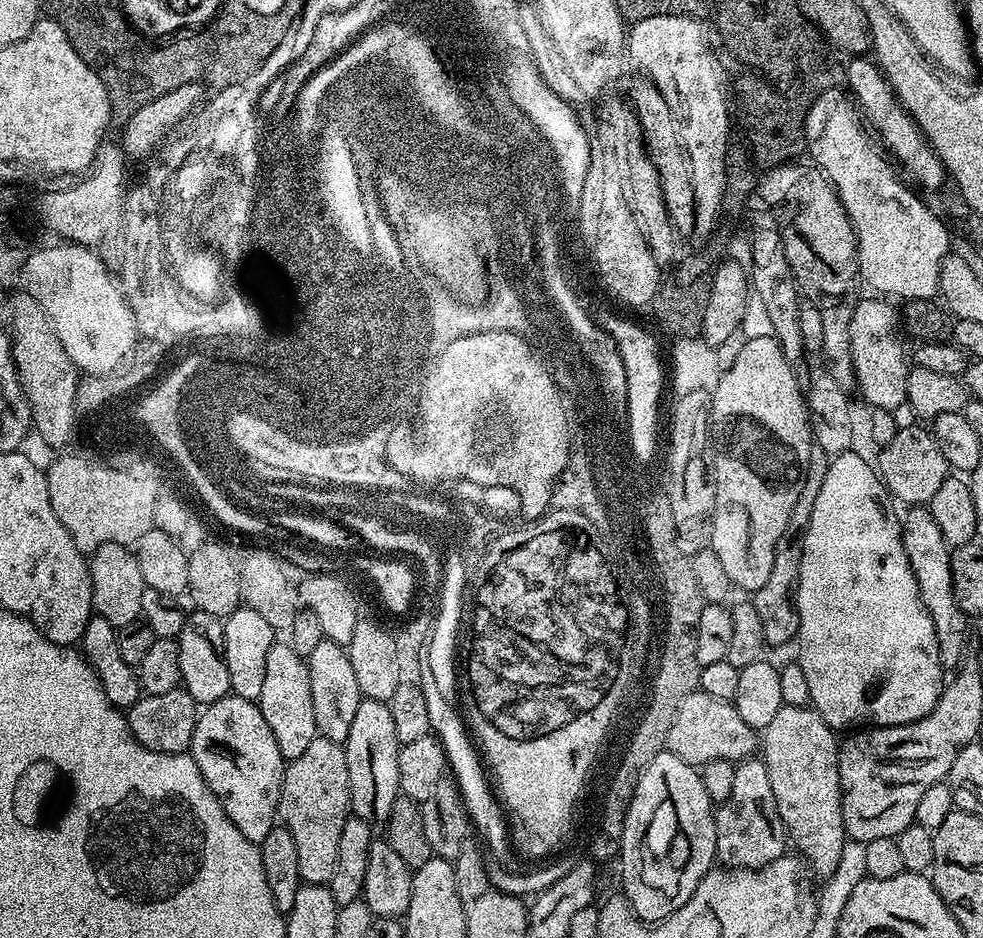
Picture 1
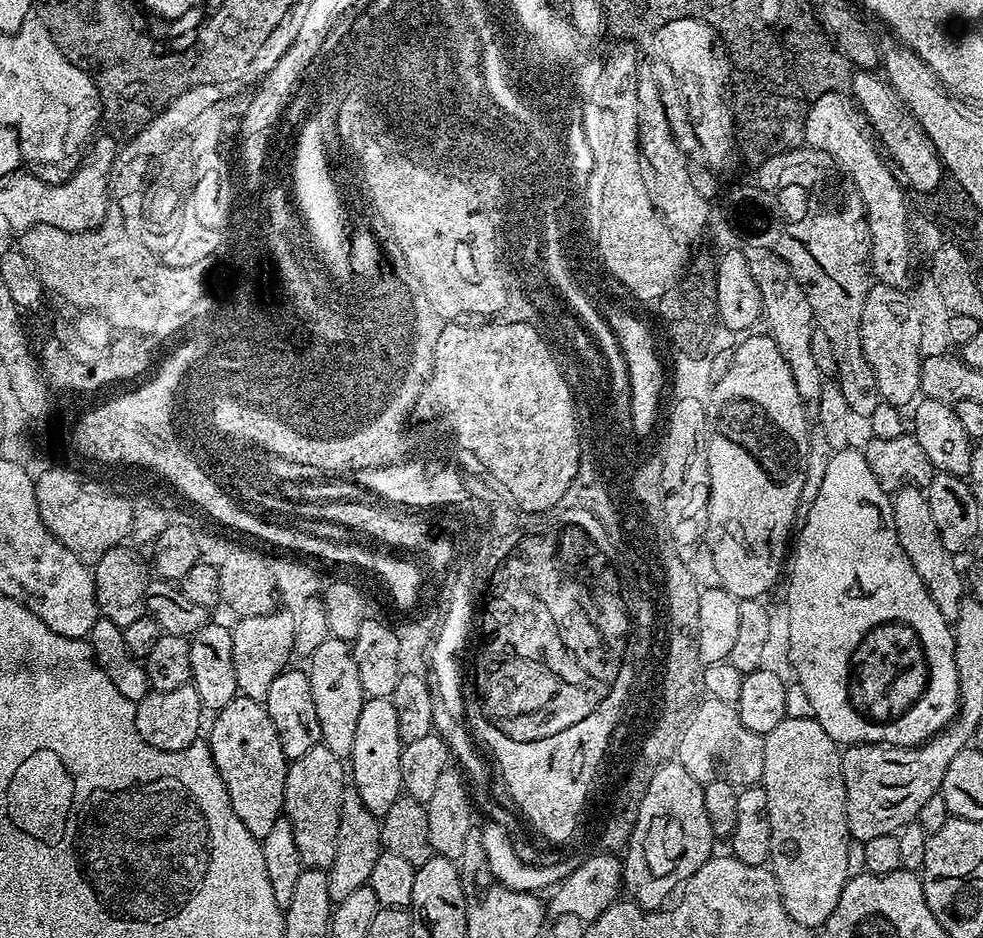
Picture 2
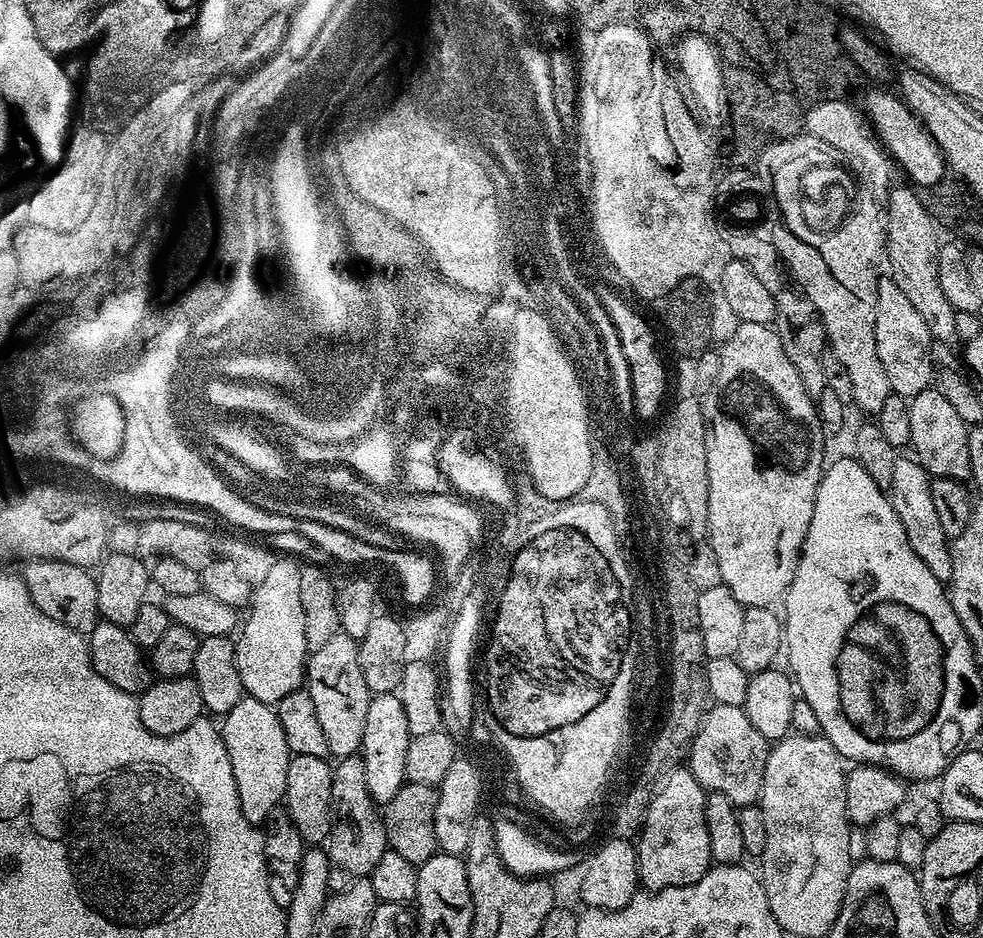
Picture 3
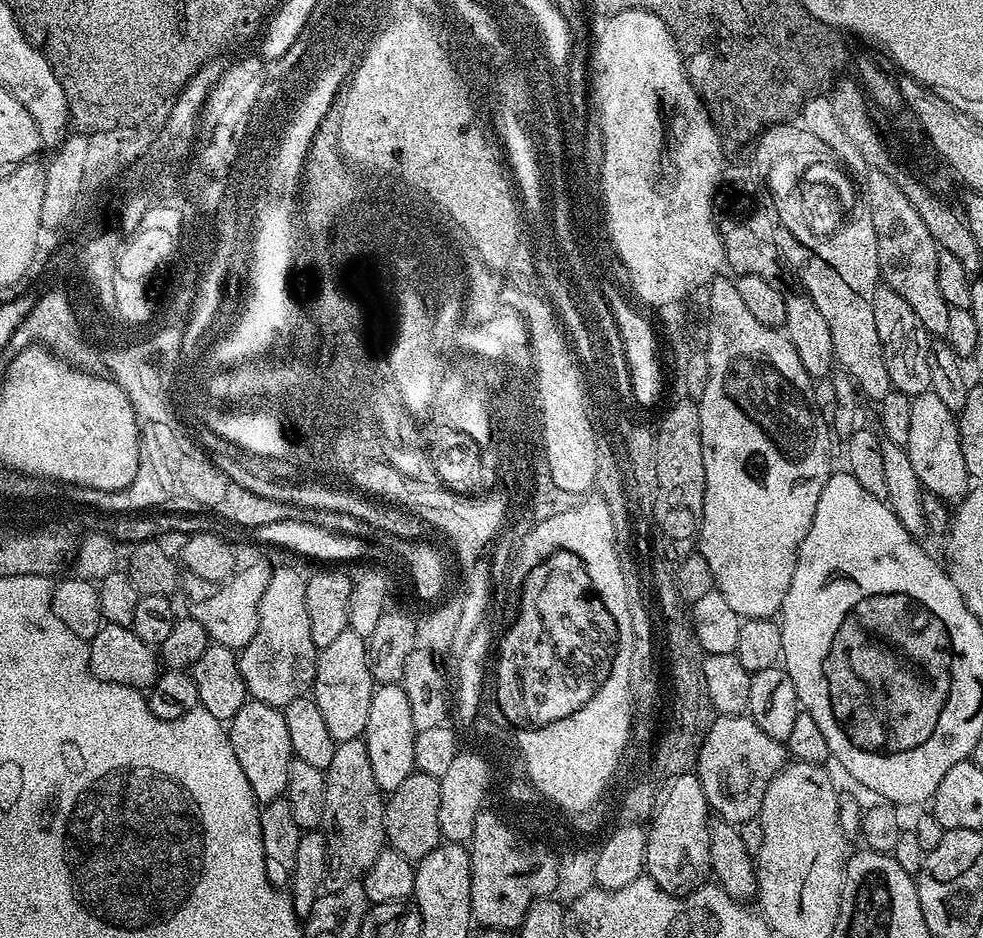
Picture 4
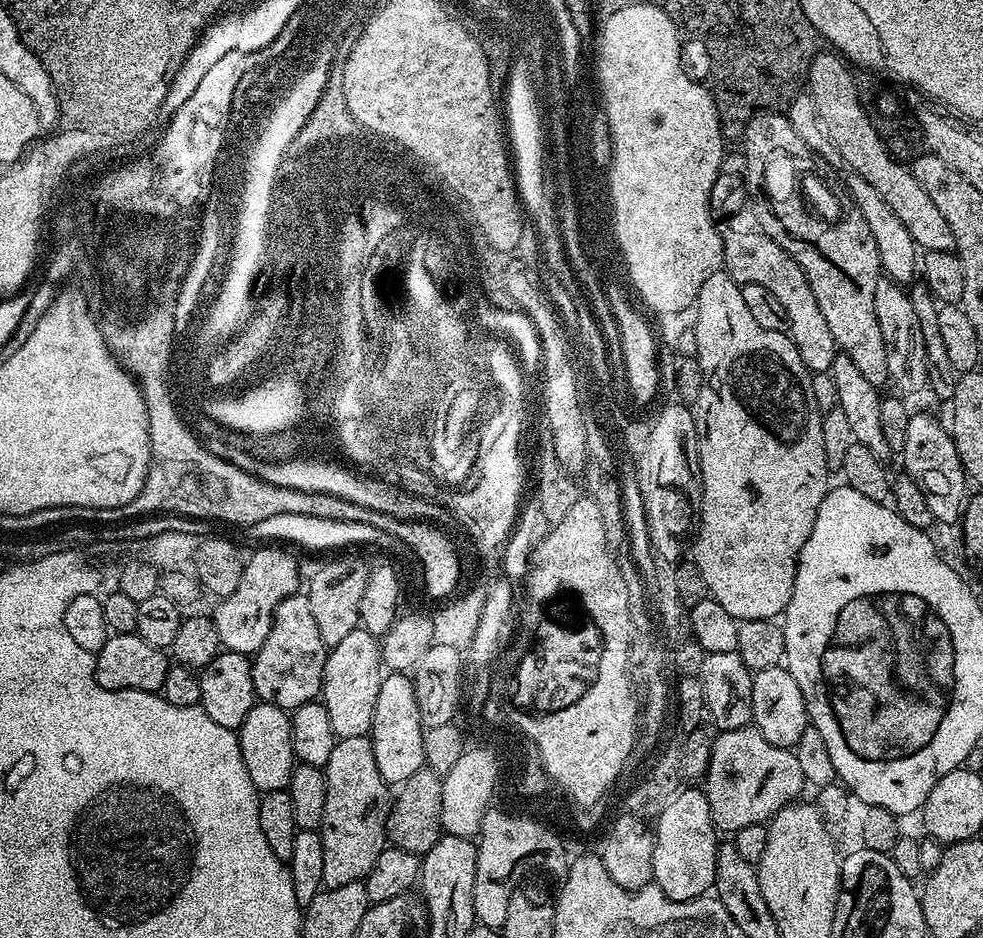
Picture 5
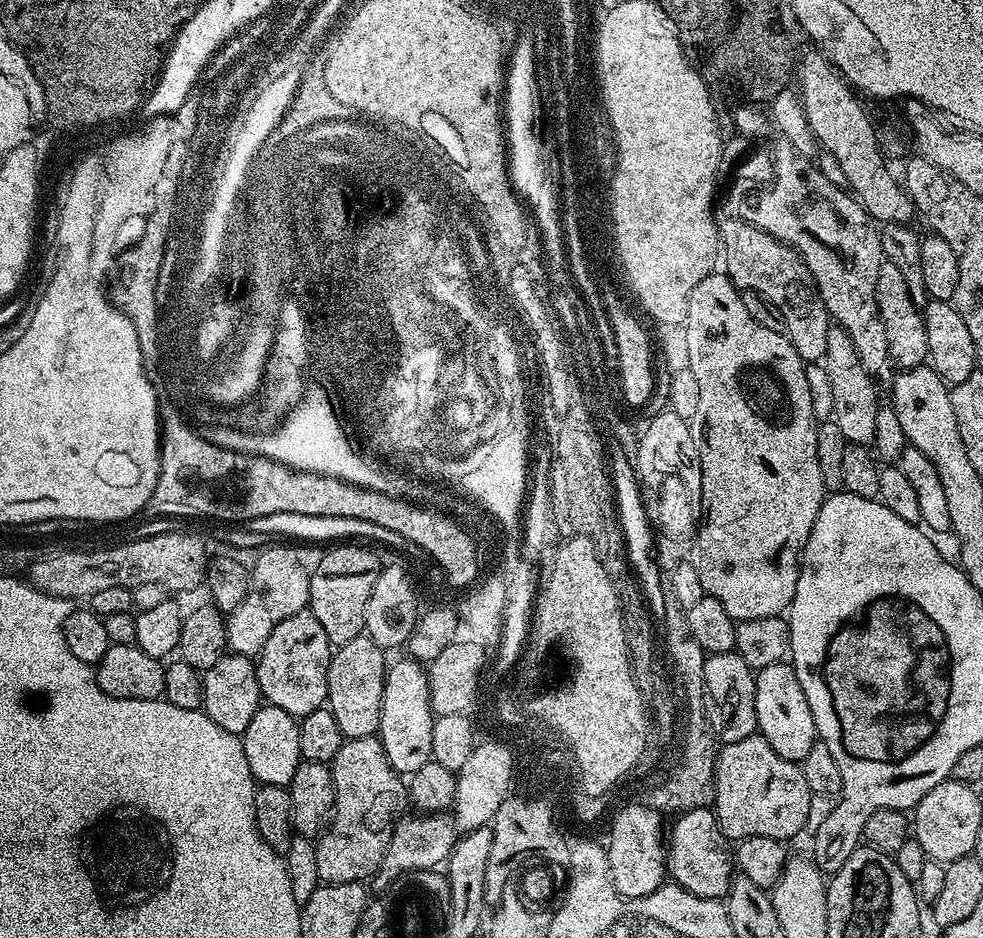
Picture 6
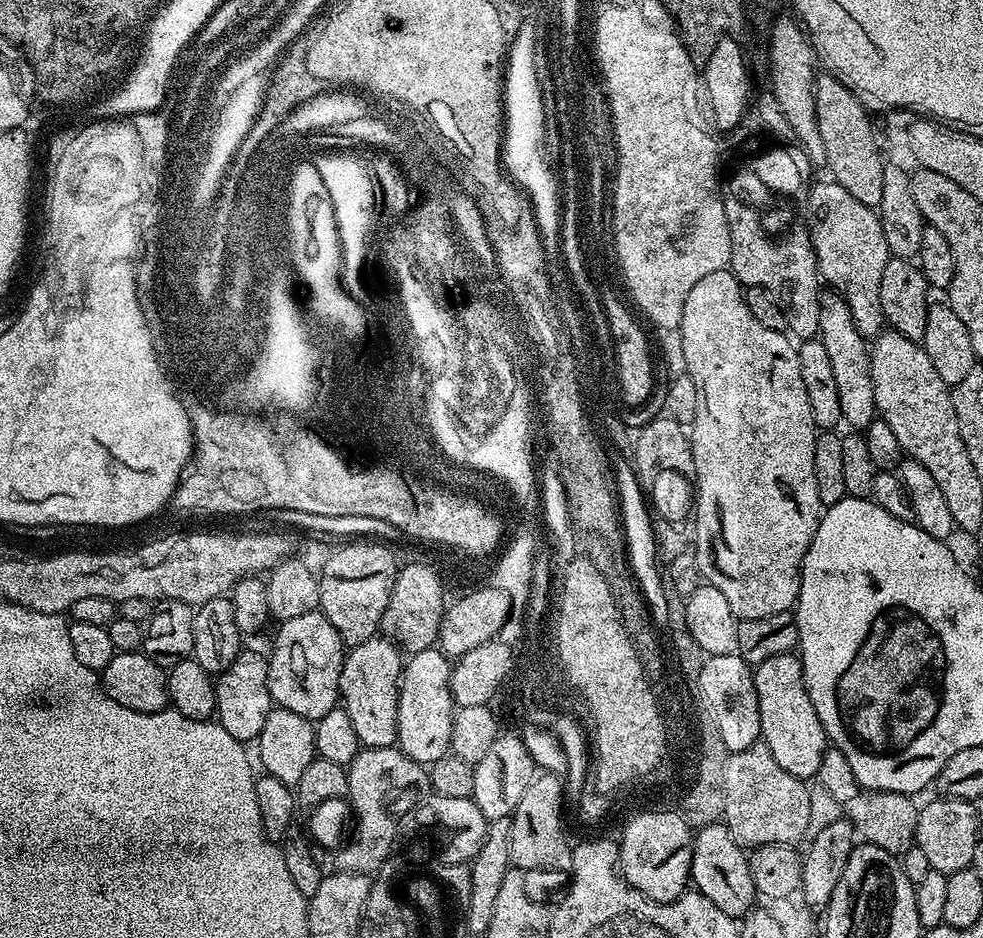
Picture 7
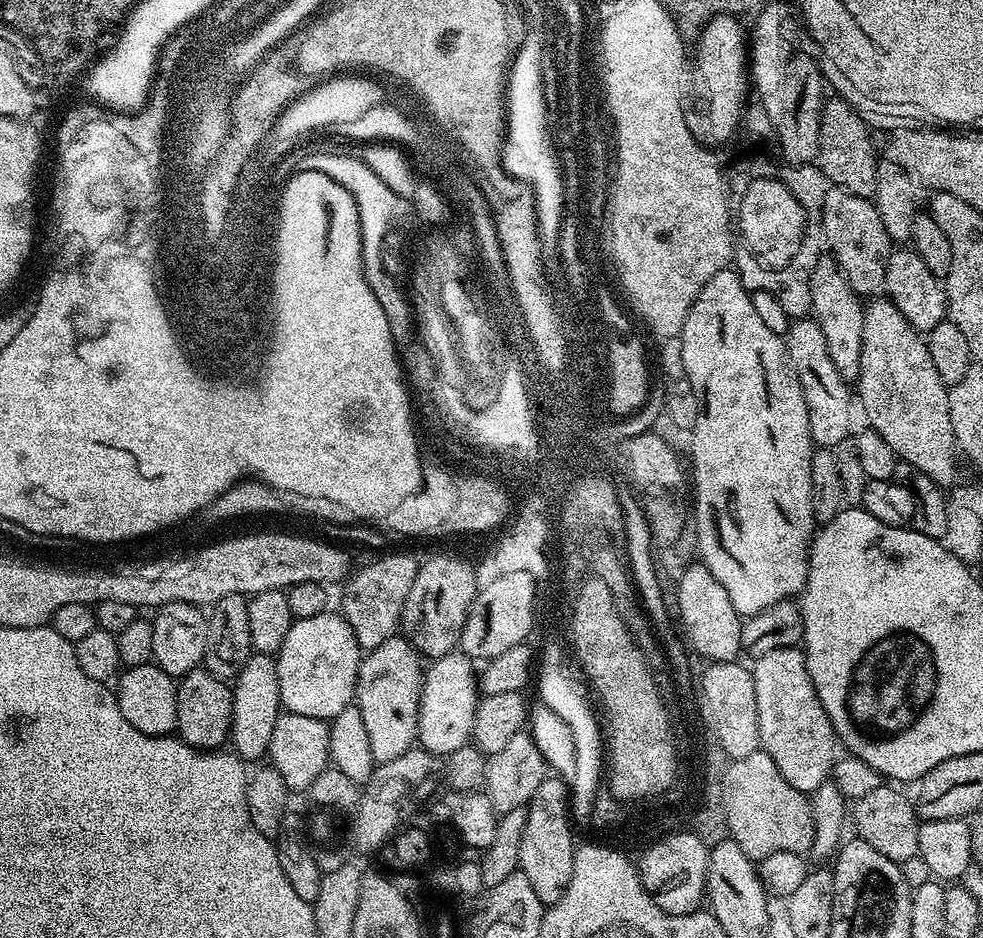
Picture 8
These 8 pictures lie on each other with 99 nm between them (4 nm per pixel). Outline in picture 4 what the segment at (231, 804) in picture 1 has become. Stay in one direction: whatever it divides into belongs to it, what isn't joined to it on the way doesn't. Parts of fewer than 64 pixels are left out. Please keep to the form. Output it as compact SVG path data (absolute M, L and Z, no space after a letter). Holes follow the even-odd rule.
M249 698L242 710L234 714L227 729L234 746L234 758L238 758L238 766L242 766L242 774L246 774L246 782L250 782L250 790L254 790L257 801L281 799L288 790L286 770L294 758L283 711Z

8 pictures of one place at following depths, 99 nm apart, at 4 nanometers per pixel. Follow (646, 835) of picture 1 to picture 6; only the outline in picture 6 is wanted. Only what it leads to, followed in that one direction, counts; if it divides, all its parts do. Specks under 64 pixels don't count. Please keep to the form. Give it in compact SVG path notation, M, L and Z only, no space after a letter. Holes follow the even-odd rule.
M708 806L690 808L675 819L676 825L673 828L671 825L670 839L666 844L671 879L690 894L707 900L727 897L734 879L734 852L728 837L720 831L715 811Z

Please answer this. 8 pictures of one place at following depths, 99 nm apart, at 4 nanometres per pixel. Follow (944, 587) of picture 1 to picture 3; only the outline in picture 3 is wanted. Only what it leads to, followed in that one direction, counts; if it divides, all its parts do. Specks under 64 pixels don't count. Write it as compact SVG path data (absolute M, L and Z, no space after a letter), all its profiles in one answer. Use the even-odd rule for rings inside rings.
M904 454L897 455L894 462L890 499L898 514L898 522L902 522L902 530L906 530L914 554L918 554L918 558L922 558L922 562L930 566L930 574L934 574L934 578L948 582L952 579L952 549L950 538L942 530L938 510L934 510L932 481L933 477L929 476L919 460L915 458L907 460Z

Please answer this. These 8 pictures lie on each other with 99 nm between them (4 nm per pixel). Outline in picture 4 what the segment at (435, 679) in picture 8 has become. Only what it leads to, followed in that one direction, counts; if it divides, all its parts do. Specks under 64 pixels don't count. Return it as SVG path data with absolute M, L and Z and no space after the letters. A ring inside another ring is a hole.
M399 683L382 684L373 691L370 702L370 718L366 722L366 730L362 739L368 744L370 750L370 766L374 769L374 782L378 782L381 792L392 792L411 774L416 766L414 762L414 738L417 730L414 718L410 718L410 701L406 698L406 690Z

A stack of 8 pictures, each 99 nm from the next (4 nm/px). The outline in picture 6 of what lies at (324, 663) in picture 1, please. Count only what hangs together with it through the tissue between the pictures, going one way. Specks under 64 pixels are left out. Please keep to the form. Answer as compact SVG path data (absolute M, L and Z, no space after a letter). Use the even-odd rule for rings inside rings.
M366 634L339 645L333 651L328 667L328 698L326 707L332 711L346 738L375 736L380 731L382 694L386 671L385 649L379 648Z

